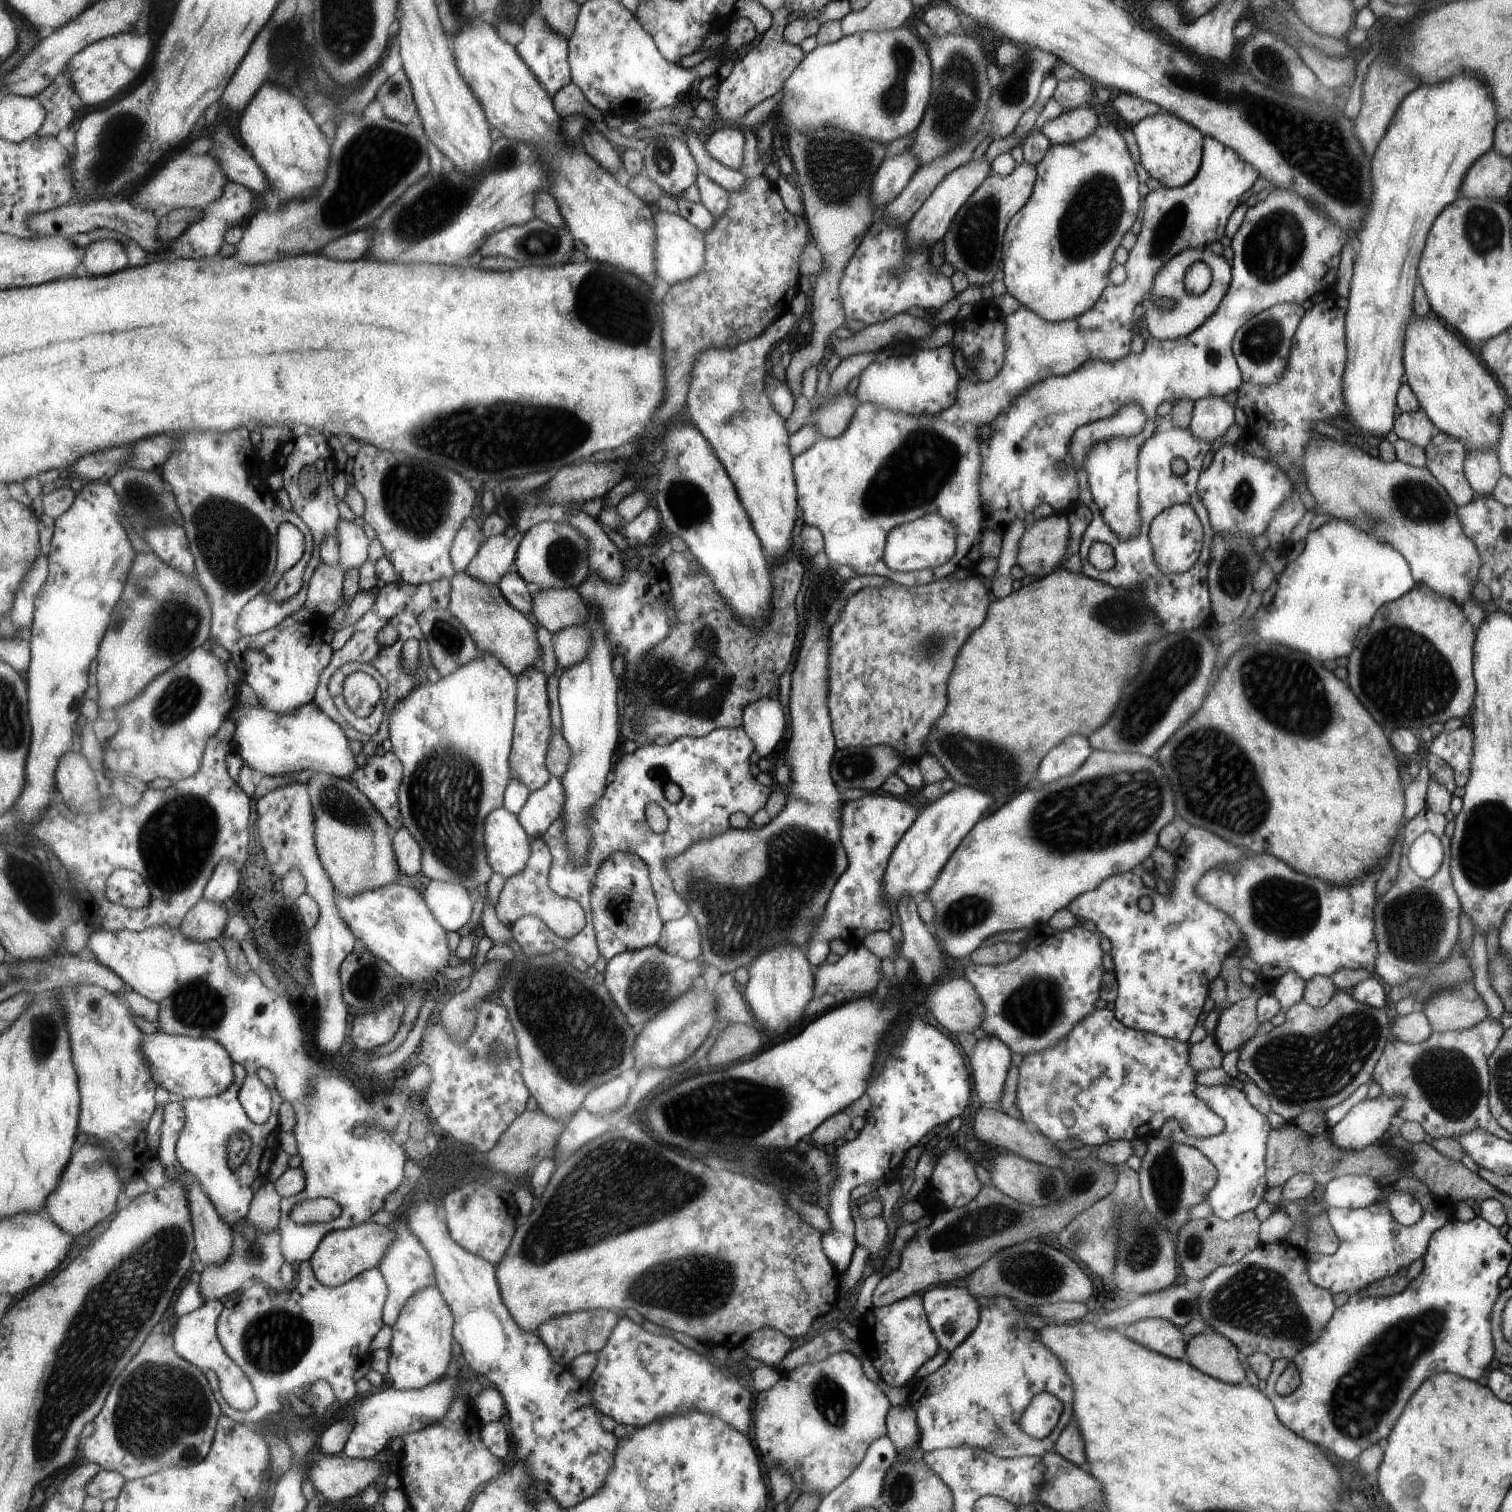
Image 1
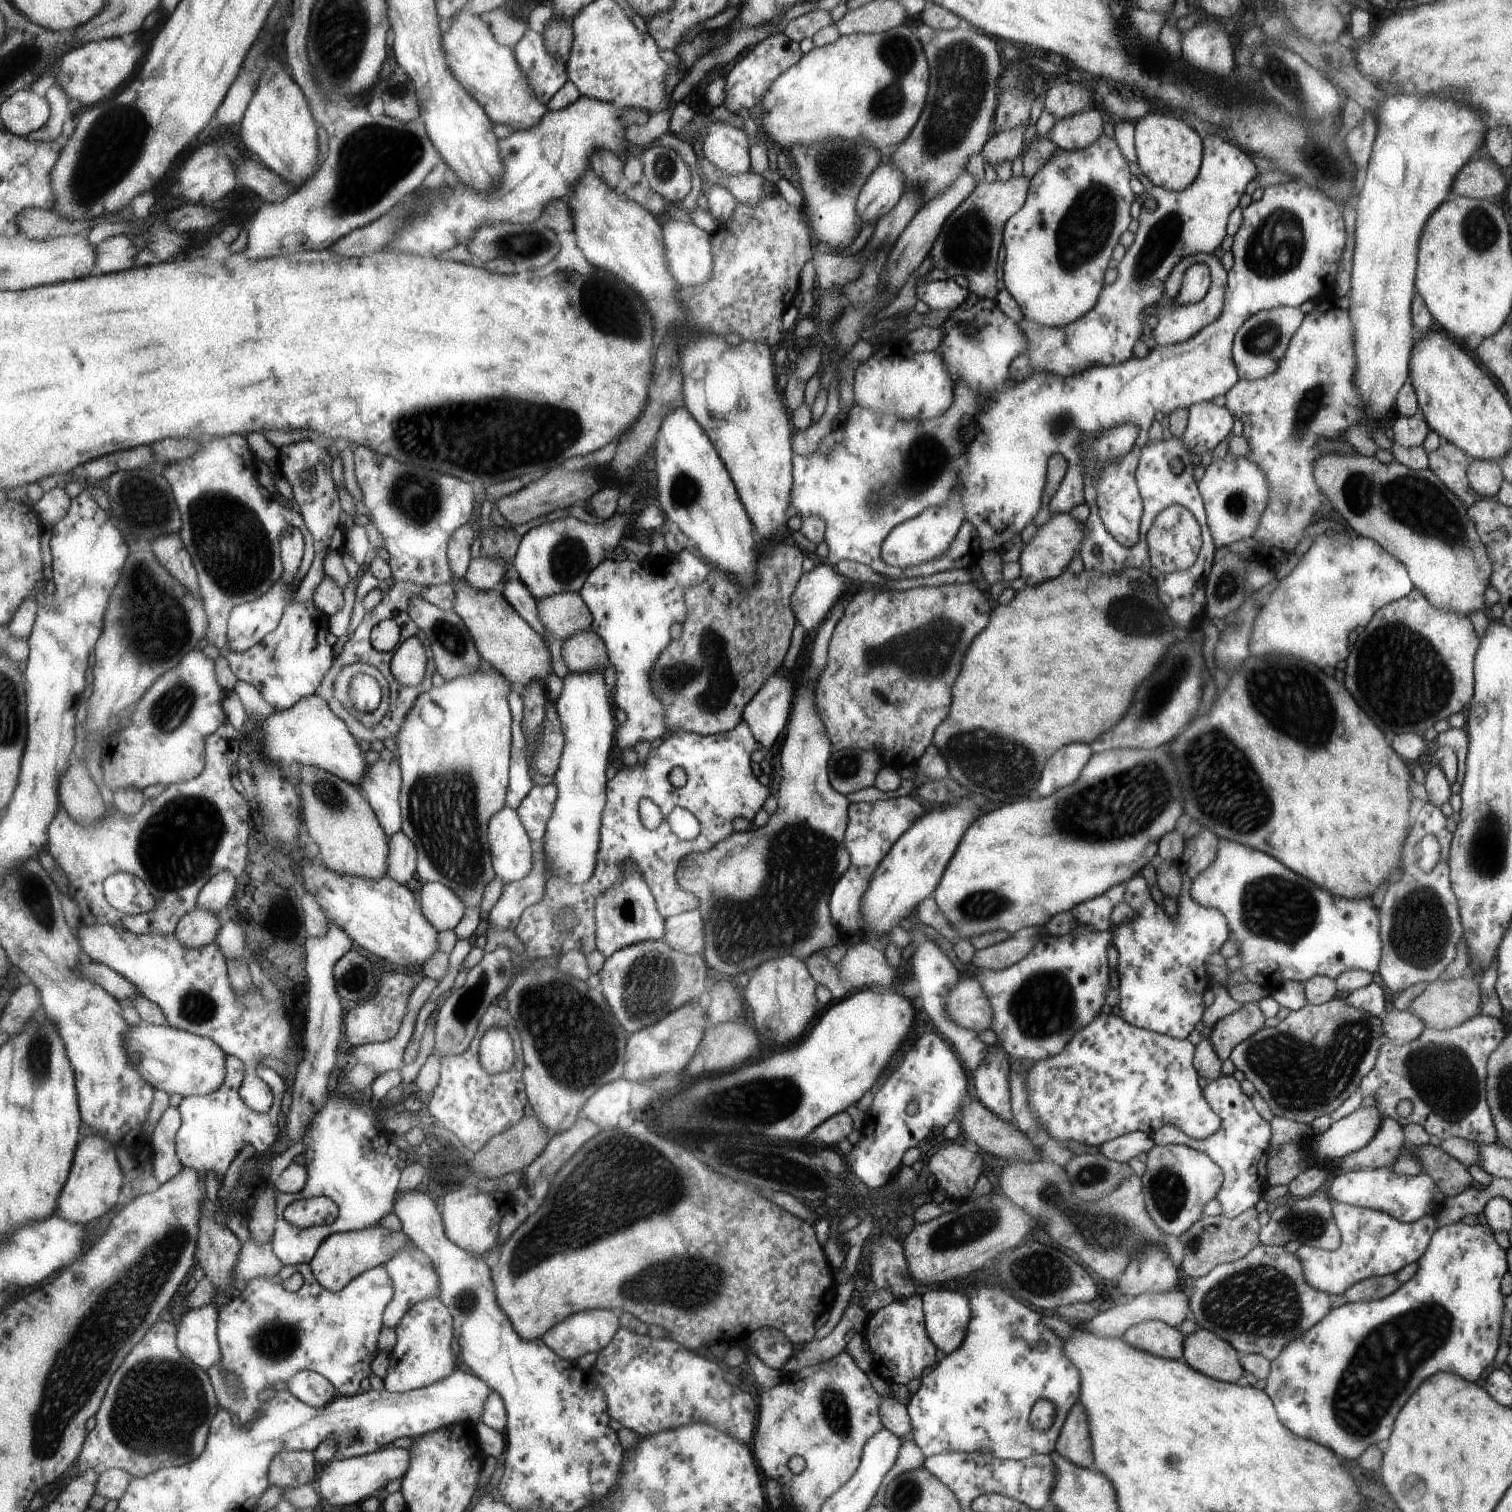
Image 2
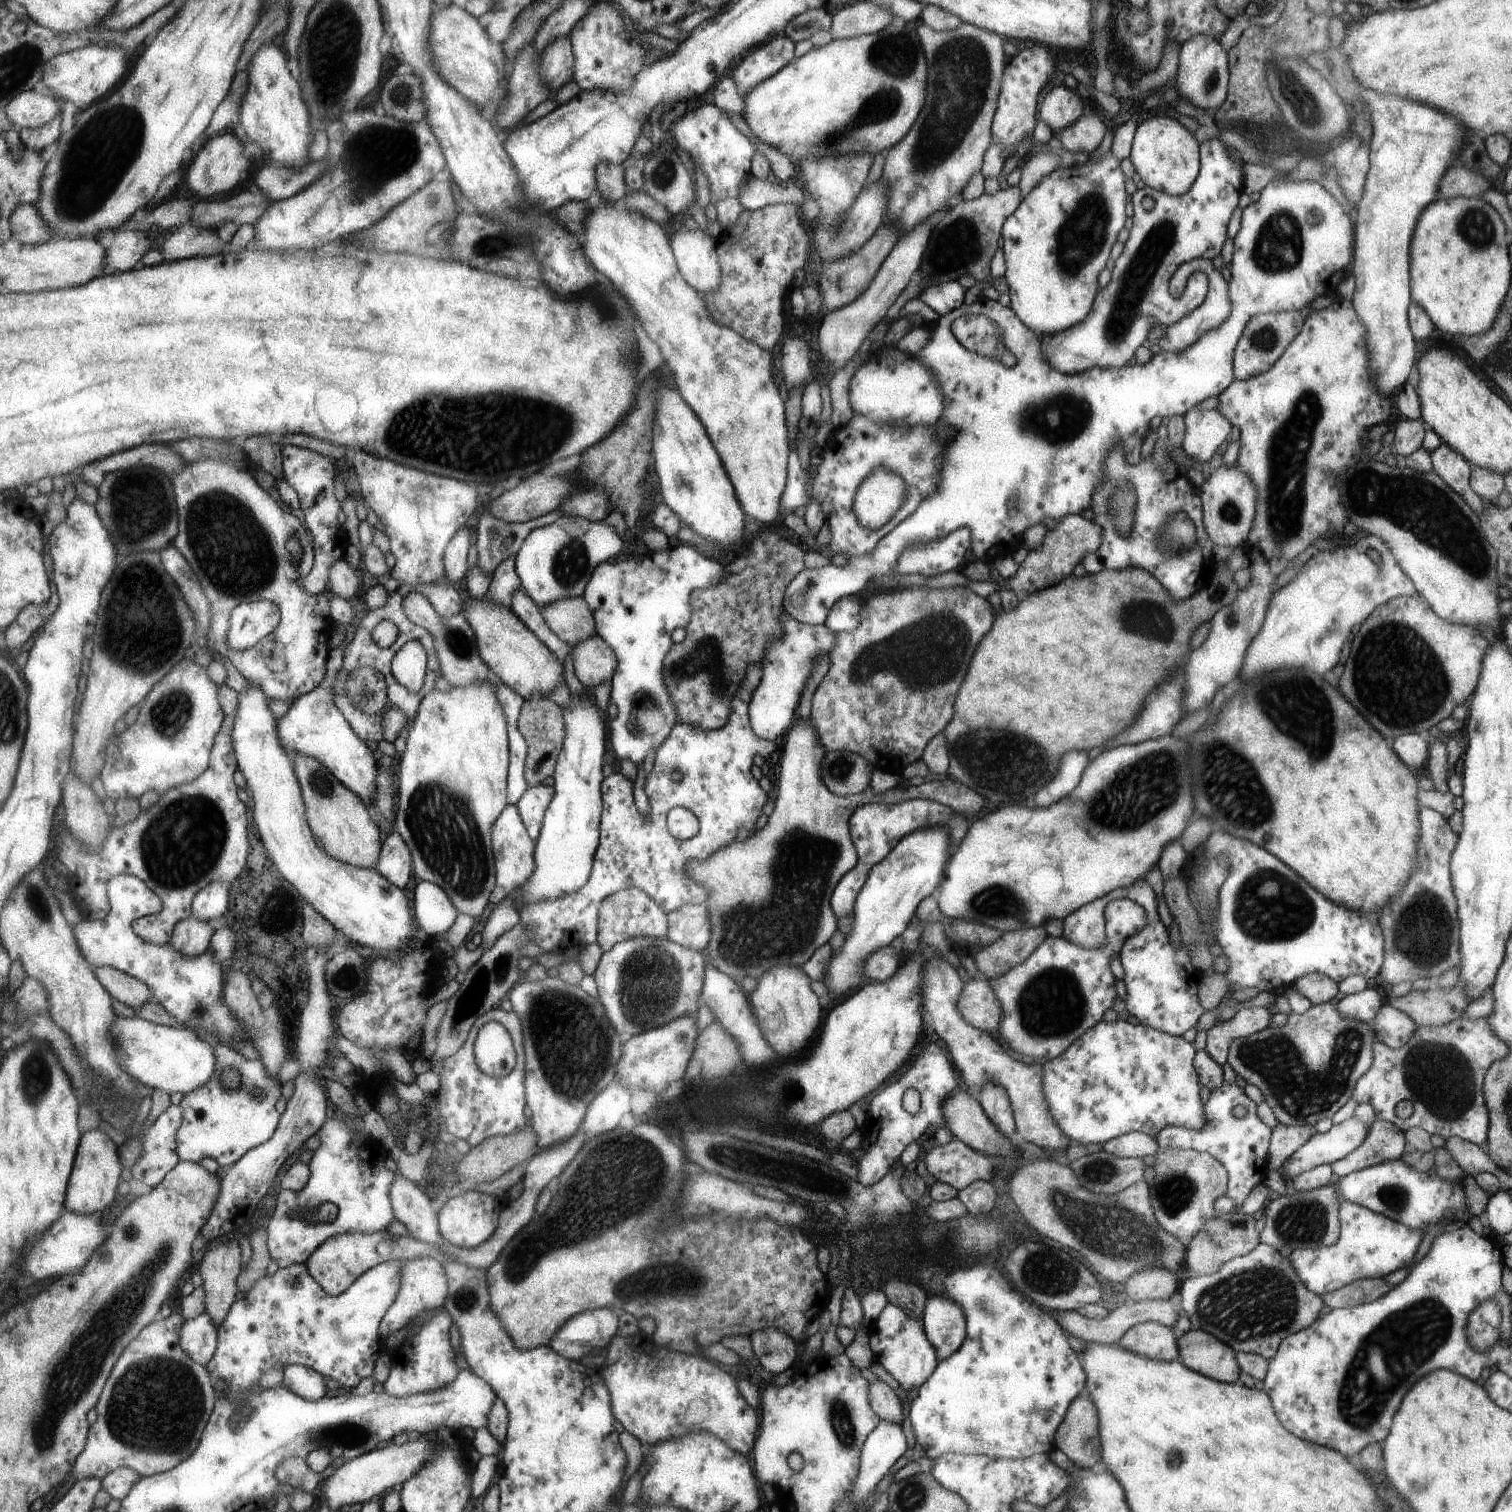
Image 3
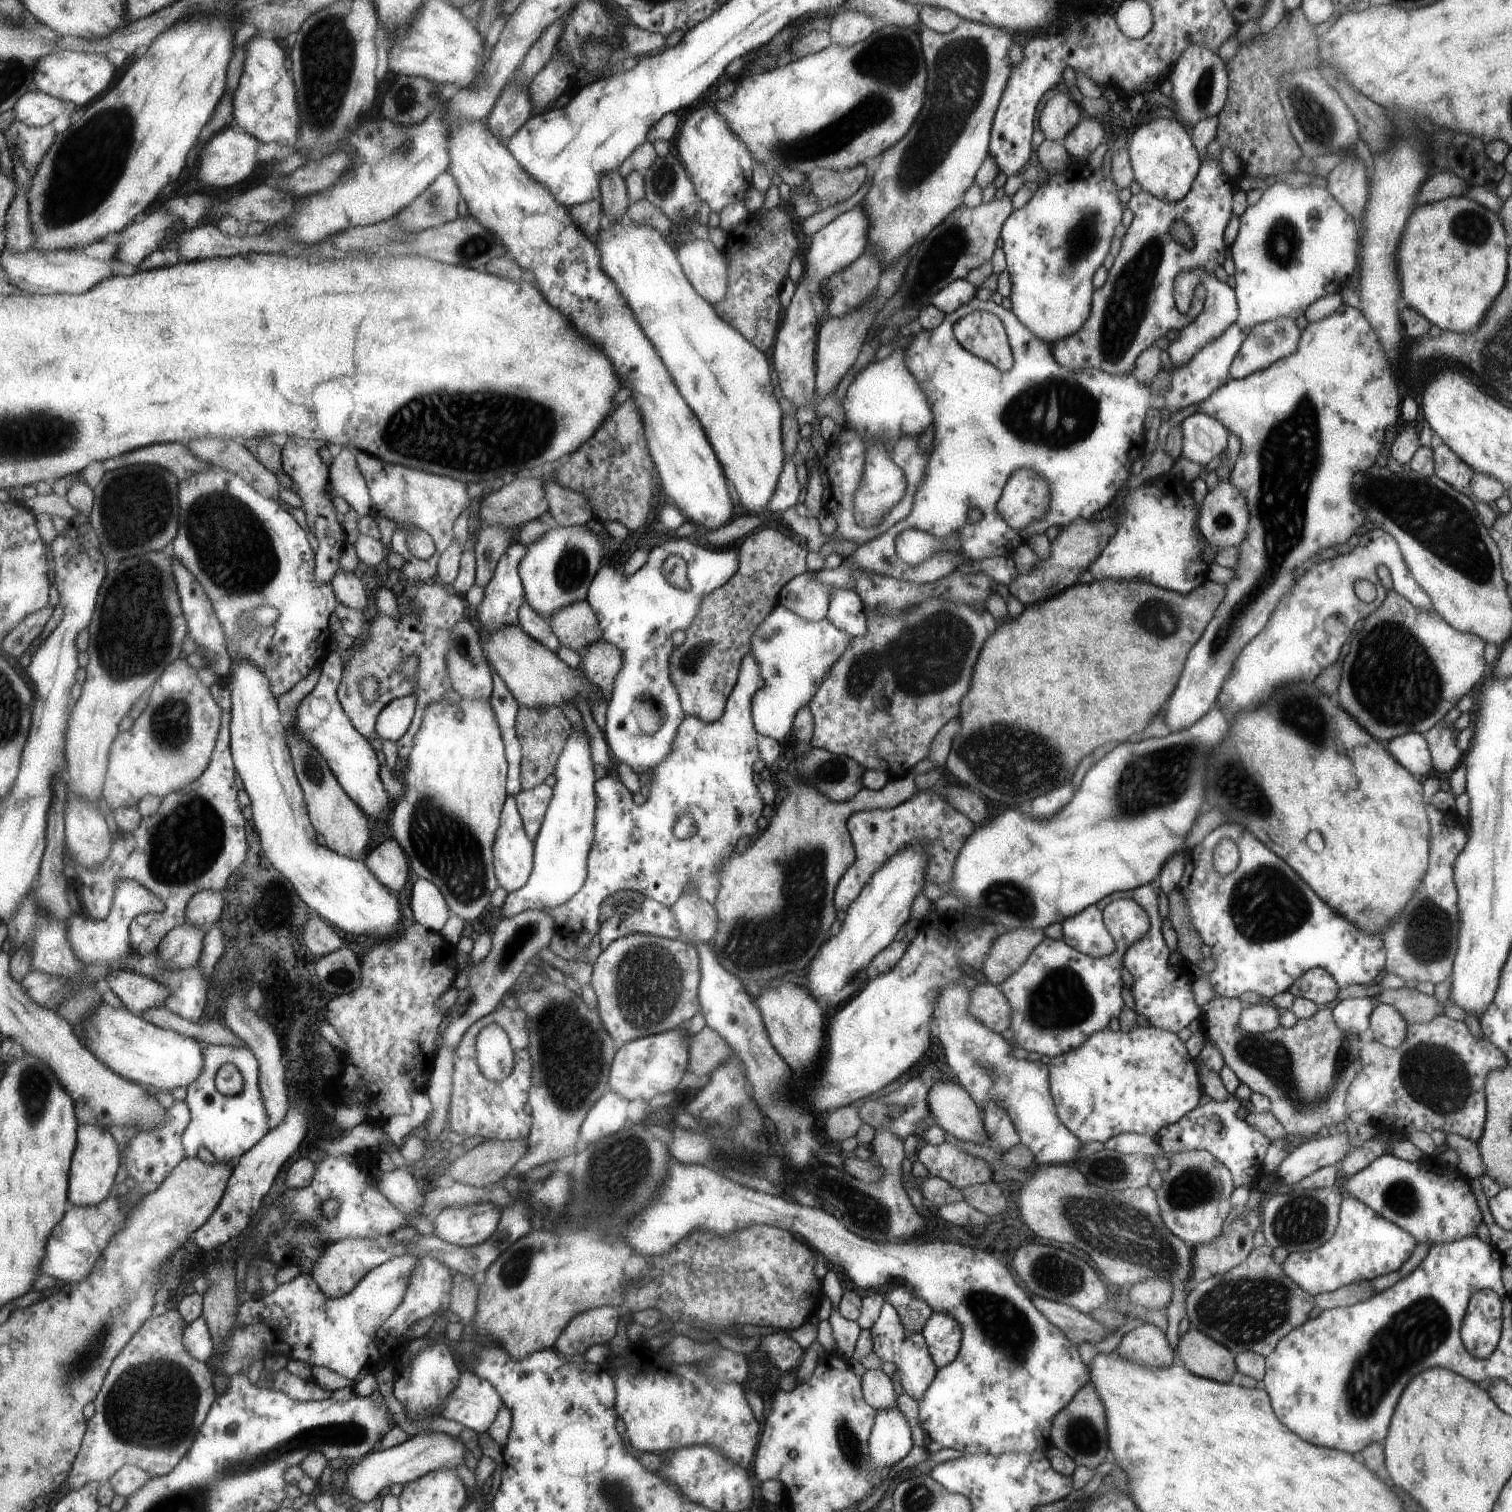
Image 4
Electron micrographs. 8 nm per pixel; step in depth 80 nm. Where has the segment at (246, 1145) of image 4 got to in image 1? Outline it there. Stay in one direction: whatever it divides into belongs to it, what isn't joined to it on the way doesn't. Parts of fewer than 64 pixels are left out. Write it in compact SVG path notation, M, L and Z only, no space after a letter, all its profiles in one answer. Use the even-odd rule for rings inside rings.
M239 1063L234 1064L234 1079L227 1090L212 1097L189 1097L181 1099L187 1113L185 1128L178 1140L177 1154L184 1168L190 1170L200 1181L206 1193L215 1203L220 1215L228 1224L247 1218L253 1199L266 1183L267 1173L275 1154L279 1152L279 1108L284 1098L276 1087L276 1078L272 1070L260 1068L259 1078L272 1090L273 1106L269 1120L256 1123L239 1100L239 1090L245 1082L248 1070ZM239 1133L252 1137L252 1151L245 1162L234 1171L229 1164L230 1139Z

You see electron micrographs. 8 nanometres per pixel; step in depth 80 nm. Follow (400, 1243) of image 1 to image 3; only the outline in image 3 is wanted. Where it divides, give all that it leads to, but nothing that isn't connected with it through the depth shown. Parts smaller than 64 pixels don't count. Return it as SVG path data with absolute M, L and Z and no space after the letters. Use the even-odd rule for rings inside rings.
M433 1256L415 1257L406 1260L402 1269L400 1293L380 1324L380 1333L383 1337L389 1336L389 1334L407 1327L414 1319L417 1319L426 1311L443 1308L448 1300L448 1292L448 1276L441 1260Z

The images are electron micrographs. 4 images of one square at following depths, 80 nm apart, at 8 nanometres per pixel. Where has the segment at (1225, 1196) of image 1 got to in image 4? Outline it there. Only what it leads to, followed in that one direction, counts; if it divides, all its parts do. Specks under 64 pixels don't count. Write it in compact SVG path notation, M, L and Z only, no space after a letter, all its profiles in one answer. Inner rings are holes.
M1228 1094L1223 1102L1211 1099L1207 1104L1197 1106L1173 1125L1164 1126L1157 1133L1155 1141L1162 1154L1209 1152L1230 1170L1234 1188L1243 1184L1251 1190L1263 1172L1263 1159L1269 1142L1263 1132L1251 1128L1244 1120L1237 1118L1235 1112L1240 1106L1241 1102L1236 1100L1233 1094Z

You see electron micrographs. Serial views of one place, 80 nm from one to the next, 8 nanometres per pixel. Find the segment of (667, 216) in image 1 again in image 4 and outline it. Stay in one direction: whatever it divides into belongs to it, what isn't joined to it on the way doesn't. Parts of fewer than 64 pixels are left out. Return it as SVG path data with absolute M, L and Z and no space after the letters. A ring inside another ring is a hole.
M691 240L679 246L677 254L697 294L705 298L711 306L724 301L728 264L725 264L723 256L715 250L711 241Z

